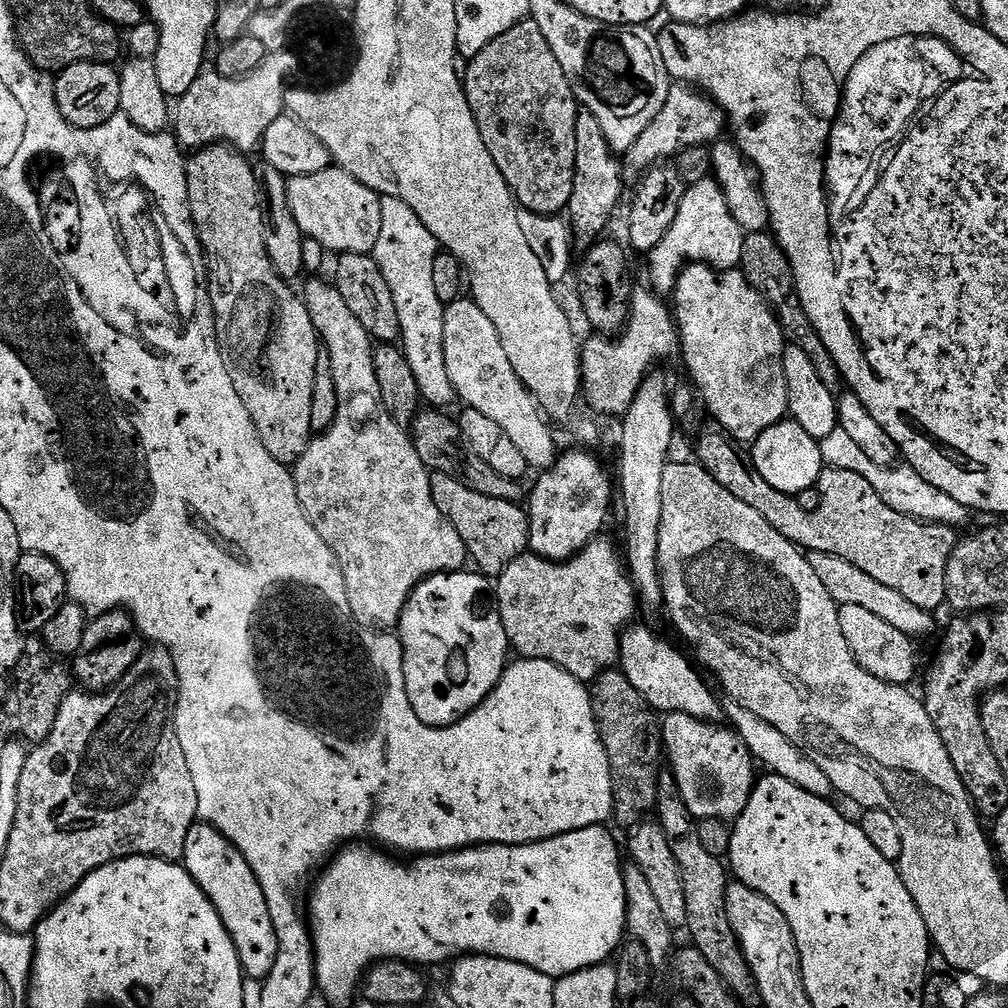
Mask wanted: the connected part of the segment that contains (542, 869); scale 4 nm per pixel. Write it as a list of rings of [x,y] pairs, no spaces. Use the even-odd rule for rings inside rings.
[[[595,824],[533,844],[478,844],[475,848],[457,848],[454,852],[420,854],[415,858],[405,859],[408,860],[405,864],[400,860],[391,860],[388,857],[391,855],[387,851],[368,842],[353,842],[341,847],[327,861],[323,871],[315,877],[306,900],[308,931],[312,933],[312,951],[316,953],[316,982],[319,995],[324,995],[332,1004],[350,1003],[352,995],[355,992],[357,995],[361,987],[362,973],[381,960],[402,960],[405,964],[425,966],[424,964],[444,964],[447,960],[455,962],[465,956],[493,956],[499,960],[513,960],[525,964],[553,978],[569,976],[578,970],[586,970],[595,964],[611,961],[614,953],[626,940],[628,903],[622,859],[620,860],[622,848],[621,845],[620,848],[616,845],[615,838],[607,832],[608,830],[607,827]]]

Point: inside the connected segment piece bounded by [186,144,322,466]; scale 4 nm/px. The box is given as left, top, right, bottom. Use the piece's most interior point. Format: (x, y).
(270, 347)

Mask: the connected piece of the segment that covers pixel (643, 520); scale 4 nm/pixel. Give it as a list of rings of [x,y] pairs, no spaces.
[[[650,374],[644,380],[642,386],[638,390],[638,394],[634,398],[634,402],[630,406],[630,410],[624,413],[622,417],[622,423],[620,432],[620,480],[618,476],[618,496],[624,499],[624,550],[628,554],[626,557],[626,566],[630,571],[630,577],[633,587],[636,590],[638,597],[638,604],[641,609],[644,608],[648,612],[661,612],[665,611],[664,606],[664,591],[662,590],[662,582],[660,581],[660,567],[658,566],[658,530],[662,526],[662,474],[664,469],[668,467],[670,463],[670,457],[668,457],[668,451],[672,448],[672,439],[676,436],[676,424],[678,424],[677,417],[672,414],[672,401],[670,399],[670,387],[668,388],[668,380],[664,376],[656,376],[657,374]]]

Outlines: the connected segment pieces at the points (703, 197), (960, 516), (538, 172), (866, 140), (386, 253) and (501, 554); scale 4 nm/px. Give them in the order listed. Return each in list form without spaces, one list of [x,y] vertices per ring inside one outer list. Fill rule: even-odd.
[[[716,179],[687,185],[682,206],[678,206],[678,218],[674,218],[674,226],[670,226],[670,234],[666,234],[666,238],[662,238],[662,242],[658,242],[656,249],[647,257],[651,291],[664,298],[671,297],[676,291],[677,280],[689,262],[722,272],[739,269],[745,235],[742,226],[734,222],[726,194]]]
[[[838,426],[834,434],[826,434],[826,438],[820,441],[820,449],[827,467],[854,470],[854,474],[862,474],[862,478],[866,478],[866,482],[874,486],[878,498],[882,498],[882,502],[886,502],[890,510],[898,510],[898,514],[906,514],[926,524],[947,524],[957,530],[963,529],[963,524],[970,516],[969,508],[962,506],[962,502],[954,502],[950,494],[942,494],[942,490],[930,486],[930,482],[926,482],[926,478],[922,478],[922,474],[918,474],[912,468],[907,466],[883,468],[870,462],[865,452],[847,436],[846,430]]]
[[[527,18],[520,24],[514,25],[512,29],[506,30],[500,37],[494,38],[476,57],[469,59],[466,66],[468,69],[463,69],[462,72],[464,93],[470,102],[474,122],[478,122],[478,134],[482,134],[482,142],[486,142],[486,150],[490,150],[490,158],[494,158],[494,166],[498,166],[498,170],[502,170],[502,178],[506,178],[506,186],[510,186],[517,205],[521,209],[532,211],[534,214],[559,217],[567,209],[570,194],[574,194],[574,170],[576,169],[574,166],[574,150],[578,147],[575,130],[578,127],[578,114],[582,109],[562,62],[558,62],[558,58],[554,58],[554,50],[550,50],[550,42],[546,42],[542,30],[538,30],[538,22]]]
[[[932,36],[932,42],[920,42],[912,48],[912,52],[902,52],[906,48],[906,38],[896,38],[898,50],[890,50],[890,42],[884,42],[872,48],[857,62],[848,81],[842,86],[840,114],[837,116],[835,139],[832,141],[832,158],[829,165],[829,176],[835,192],[835,210],[837,215],[845,214],[850,210],[848,202],[856,192],[872,152],[880,152],[886,146],[890,148],[896,142],[892,136],[900,135],[910,128],[912,119],[915,121],[921,115],[922,109],[918,106],[918,92],[924,82],[928,60],[934,62],[934,68],[940,68],[946,78],[953,76],[956,80],[965,75],[966,65],[955,50],[946,42]]]
[[[381,196],[382,234],[378,234],[378,246],[374,253],[378,262],[378,270],[382,270],[382,278],[386,278],[390,286],[390,294],[394,294],[394,306],[398,306],[398,322],[400,323],[400,340],[406,358],[410,362],[410,370],[414,370],[414,378],[418,378],[418,390],[421,401],[436,410],[451,409],[451,404],[457,403],[458,397],[454,386],[446,372],[446,350],[444,349],[444,310],[446,305],[438,298],[434,290],[434,262],[442,249],[440,243],[422,226],[422,218],[406,206],[398,198]]]
[[[432,472],[431,477],[434,506],[458,530],[458,538],[462,538],[471,563],[481,576],[499,578],[510,562],[529,551],[528,514],[517,501],[486,498],[486,494],[478,494],[447,472]]]

